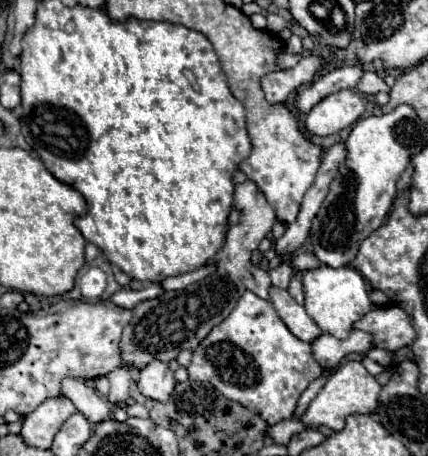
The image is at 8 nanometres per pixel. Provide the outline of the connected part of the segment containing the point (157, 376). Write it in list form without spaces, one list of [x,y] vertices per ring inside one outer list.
[[[154,359],[150,361],[142,371],[140,371],[140,379],[138,379],[138,389],[144,397],[154,399],[154,401],[162,401],[166,403],[166,399],[170,399],[172,391],[174,391],[176,379],[174,373],[168,369],[166,363]]]

